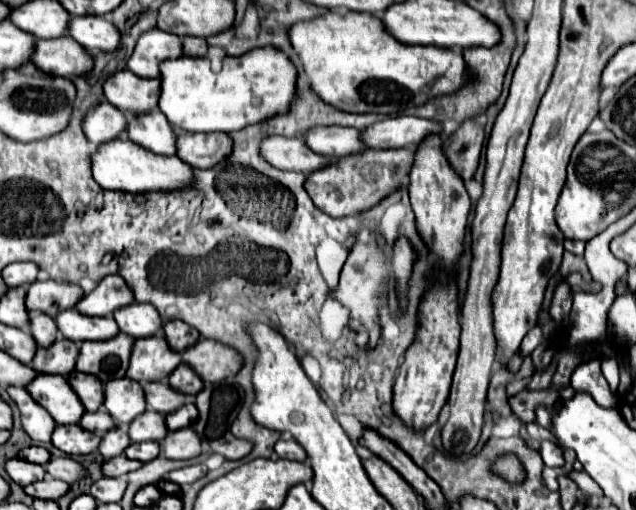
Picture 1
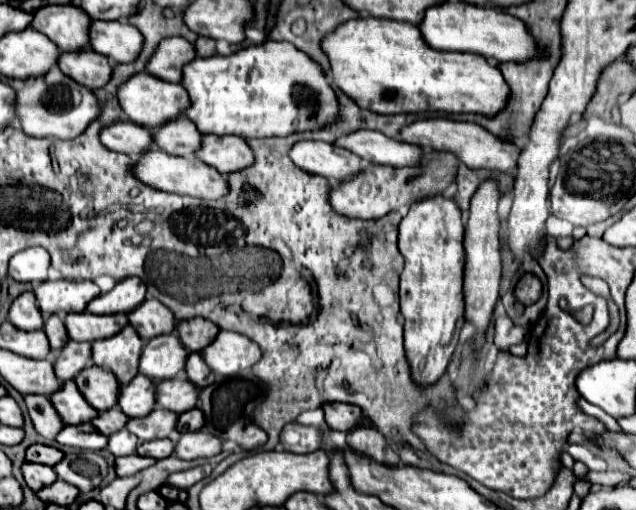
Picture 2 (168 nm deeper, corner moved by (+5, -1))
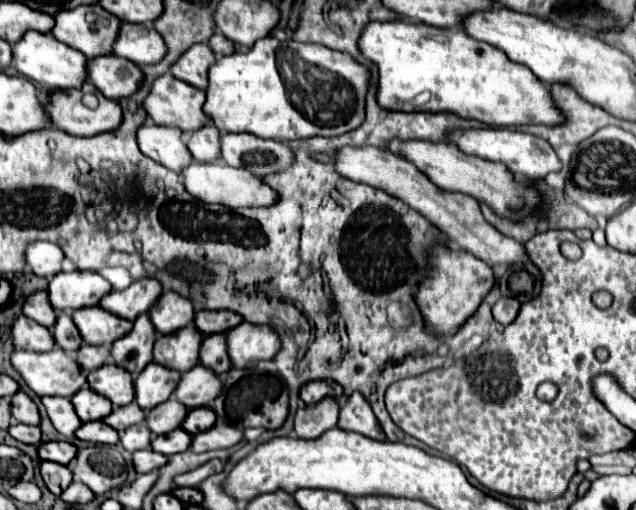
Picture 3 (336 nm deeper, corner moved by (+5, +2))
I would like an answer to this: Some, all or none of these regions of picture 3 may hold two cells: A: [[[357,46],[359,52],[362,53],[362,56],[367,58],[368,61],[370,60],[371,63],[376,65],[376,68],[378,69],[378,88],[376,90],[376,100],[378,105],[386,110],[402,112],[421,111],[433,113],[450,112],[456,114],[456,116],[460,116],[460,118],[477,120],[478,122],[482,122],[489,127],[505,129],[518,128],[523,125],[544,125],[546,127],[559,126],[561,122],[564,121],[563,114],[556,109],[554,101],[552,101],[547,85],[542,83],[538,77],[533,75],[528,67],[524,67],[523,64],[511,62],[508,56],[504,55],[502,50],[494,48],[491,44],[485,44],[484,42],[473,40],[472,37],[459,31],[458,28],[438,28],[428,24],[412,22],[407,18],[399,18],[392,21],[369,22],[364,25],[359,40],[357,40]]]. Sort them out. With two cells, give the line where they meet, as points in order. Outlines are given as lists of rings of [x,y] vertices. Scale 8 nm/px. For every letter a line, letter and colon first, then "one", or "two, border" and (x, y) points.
A: one

